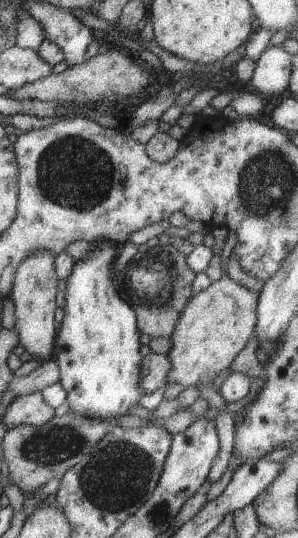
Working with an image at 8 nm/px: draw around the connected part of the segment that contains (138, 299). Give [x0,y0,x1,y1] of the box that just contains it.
[115,244,196,338]

